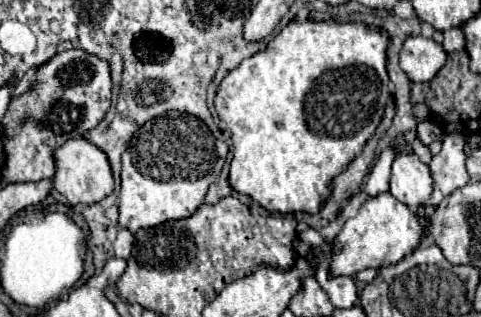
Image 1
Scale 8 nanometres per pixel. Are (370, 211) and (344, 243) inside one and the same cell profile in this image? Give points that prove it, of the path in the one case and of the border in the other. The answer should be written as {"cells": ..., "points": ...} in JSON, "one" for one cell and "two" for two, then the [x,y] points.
{"cells":"one","points":[[367,218],[348,228]]}

